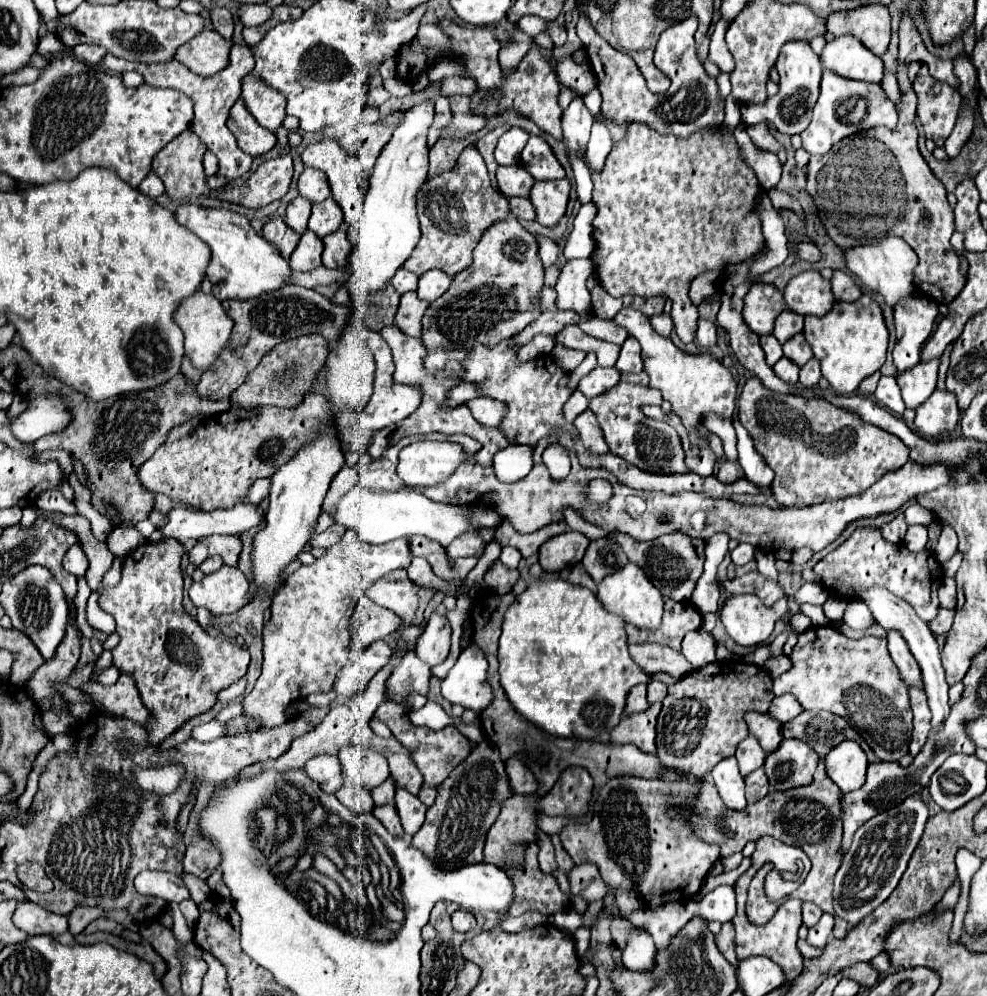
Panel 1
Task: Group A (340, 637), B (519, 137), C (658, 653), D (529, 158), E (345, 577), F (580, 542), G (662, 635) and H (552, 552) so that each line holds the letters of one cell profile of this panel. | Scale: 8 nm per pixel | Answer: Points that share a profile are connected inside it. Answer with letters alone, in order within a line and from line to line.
A E
B
C
D
F H
G

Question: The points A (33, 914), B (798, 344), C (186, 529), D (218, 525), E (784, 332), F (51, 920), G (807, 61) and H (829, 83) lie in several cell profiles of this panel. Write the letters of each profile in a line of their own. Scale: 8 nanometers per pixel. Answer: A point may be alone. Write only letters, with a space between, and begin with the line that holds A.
A F
B
C D
E
G
H

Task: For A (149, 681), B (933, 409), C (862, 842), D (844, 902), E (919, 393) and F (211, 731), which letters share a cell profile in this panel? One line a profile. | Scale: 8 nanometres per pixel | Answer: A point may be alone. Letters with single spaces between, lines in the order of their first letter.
A
B
C D
E
F

